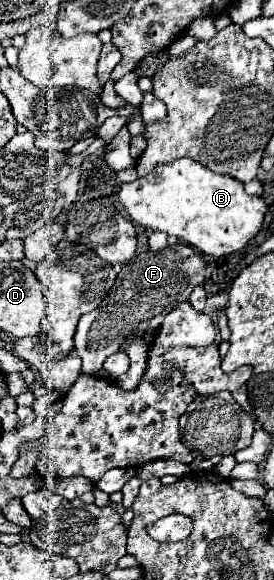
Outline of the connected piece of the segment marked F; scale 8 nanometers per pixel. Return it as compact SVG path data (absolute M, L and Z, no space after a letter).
M188 244L166 246L160 252L140 250L130 264L124 264L116 276L116 284L110 288L102 304L84 314L78 322L74 336L74 352L82 361L81 372L88 375L100 371L104 360L118 352L128 334L140 334L156 330L164 316L174 310L174 306L188 302L190 292L202 286L206 280L206 262L196 248Z

